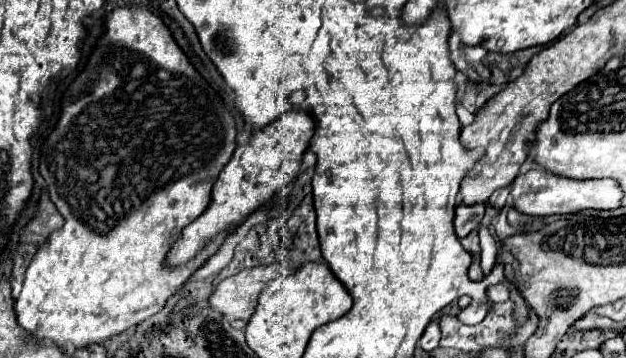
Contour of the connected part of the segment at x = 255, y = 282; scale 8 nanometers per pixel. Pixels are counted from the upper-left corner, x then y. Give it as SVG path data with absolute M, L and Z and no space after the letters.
M281 263L243 269L241 273L233 275L233 277L227 277L225 281L221 281L217 285L213 295L209 297L209 305L213 309L217 309L217 313L221 313L229 319L249 321L253 311L255 311L257 297L263 291L263 287L273 277L287 275L291 271L293 269L289 269Z

